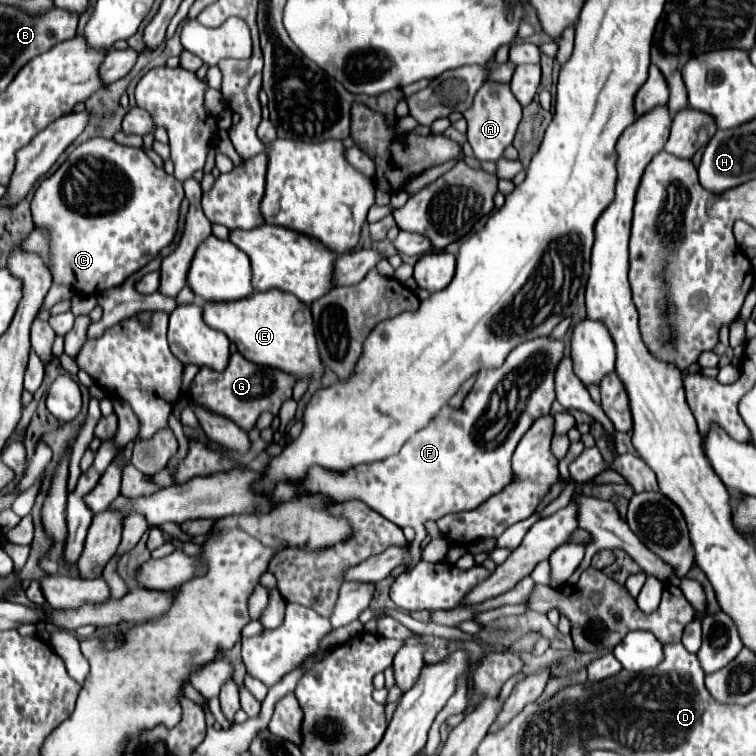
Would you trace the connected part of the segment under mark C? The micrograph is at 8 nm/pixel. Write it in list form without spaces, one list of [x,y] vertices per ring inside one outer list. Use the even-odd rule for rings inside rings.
[[[105,138],[83,142],[55,174],[39,184],[31,200],[35,226],[49,234],[53,282],[67,286],[81,296],[99,296],[109,288],[121,286],[173,240],[183,196],[183,184],[157,168],[141,148],[121,146]]]

